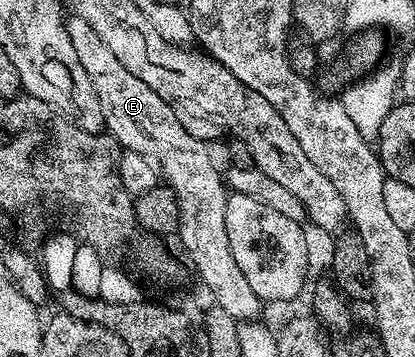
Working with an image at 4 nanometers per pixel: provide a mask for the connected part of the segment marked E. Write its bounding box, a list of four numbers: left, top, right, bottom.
[66,16,263,321]

